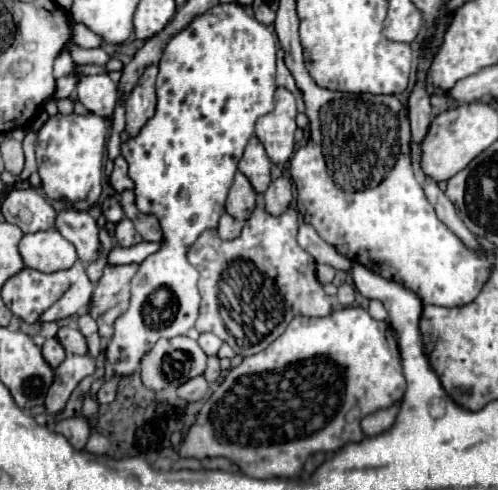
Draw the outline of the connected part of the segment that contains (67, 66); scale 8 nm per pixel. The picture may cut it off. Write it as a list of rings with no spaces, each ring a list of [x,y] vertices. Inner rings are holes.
[[[63,50],[55,60],[55,78],[63,78],[63,76],[77,76],[77,80],[81,78],[77,74],[77,64],[73,62],[67,50]]]

